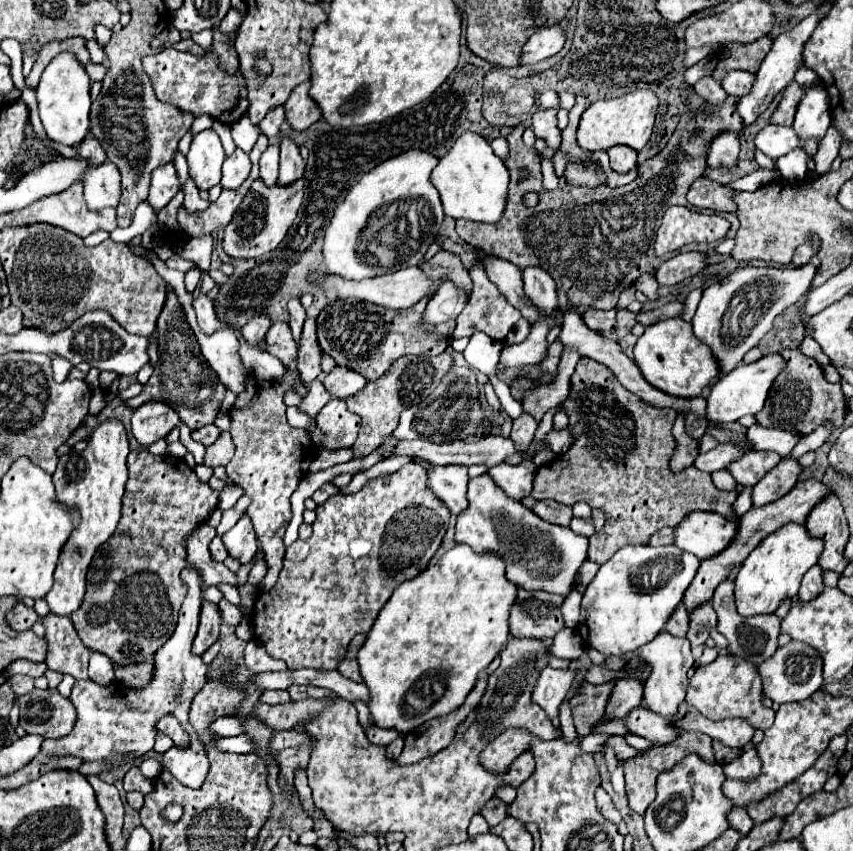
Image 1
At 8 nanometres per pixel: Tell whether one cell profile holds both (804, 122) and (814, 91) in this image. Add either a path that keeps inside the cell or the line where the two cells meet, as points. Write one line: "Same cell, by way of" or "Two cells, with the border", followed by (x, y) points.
Same cell, by way of (814, 113)

